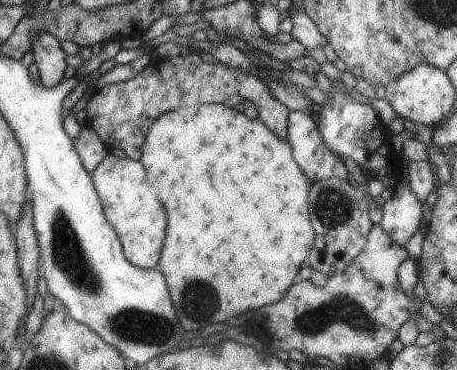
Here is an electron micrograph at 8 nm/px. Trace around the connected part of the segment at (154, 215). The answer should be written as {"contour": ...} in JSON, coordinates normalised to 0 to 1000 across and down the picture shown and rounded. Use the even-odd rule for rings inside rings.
{"contour":[[[236,414],[234,427],[197,473],[206,484],[208,516],[223,543],[234,603],[267,651],[269,689],[295,722],[315,730],[324,722],[337,724],[354,673],[363,576],[341,527],[324,511],[328,489],[319,457],[302,432],[280,424],[256,430]]]}

